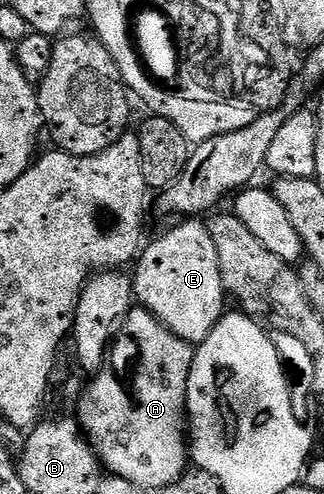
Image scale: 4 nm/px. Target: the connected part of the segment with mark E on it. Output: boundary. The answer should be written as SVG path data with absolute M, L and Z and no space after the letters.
M185 219L177 225L174 229L169 229L166 233L161 233L149 246L146 244L144 248L140 250L139 256L136 258L135 266L137 265L137 274L132 274L131 280L133 283L133 296L135 298L136 304L140 308L148 310L149 313L153 315L171 333L174 337L184 343L200 343L207 339L207 335L218 323L221 322L223 314L226 312L227 306L225 306L225 301L227 302L227 294L225 292L225 286L221 283L221 268L217 266L217 249L213 245L213 238L211 236L210 230L208 228L204 229L201 226L202 222L197 219Z

